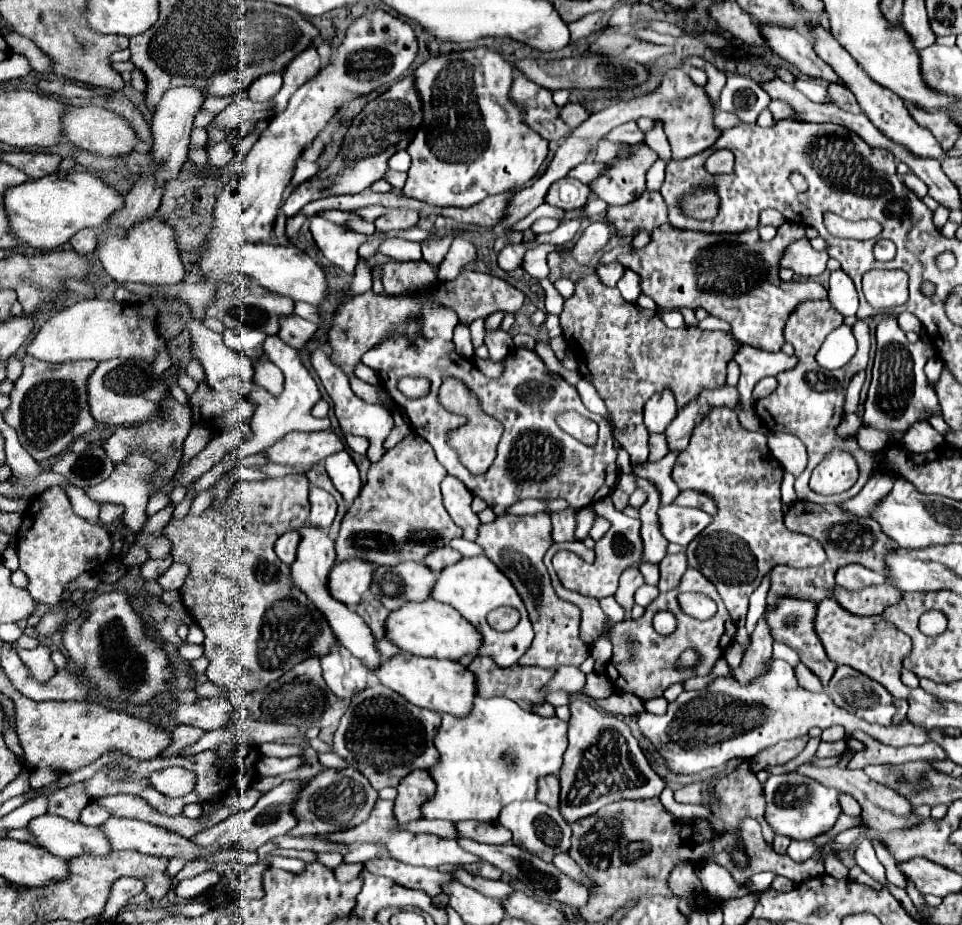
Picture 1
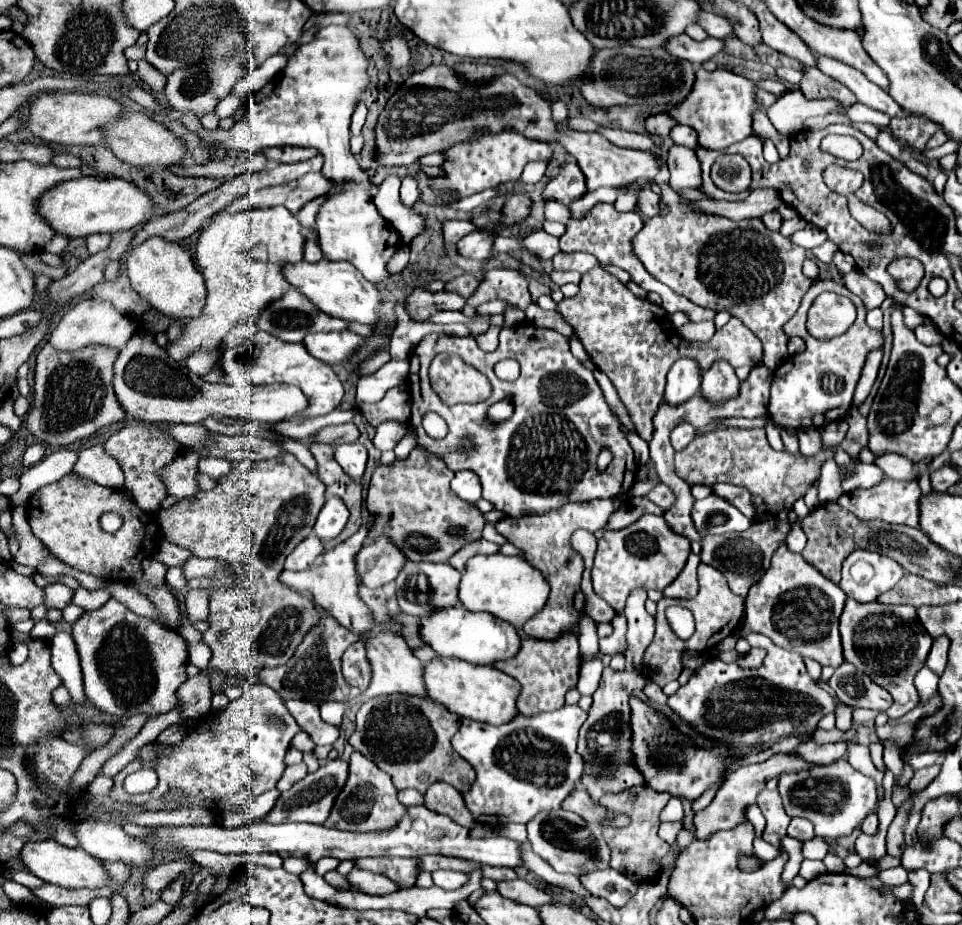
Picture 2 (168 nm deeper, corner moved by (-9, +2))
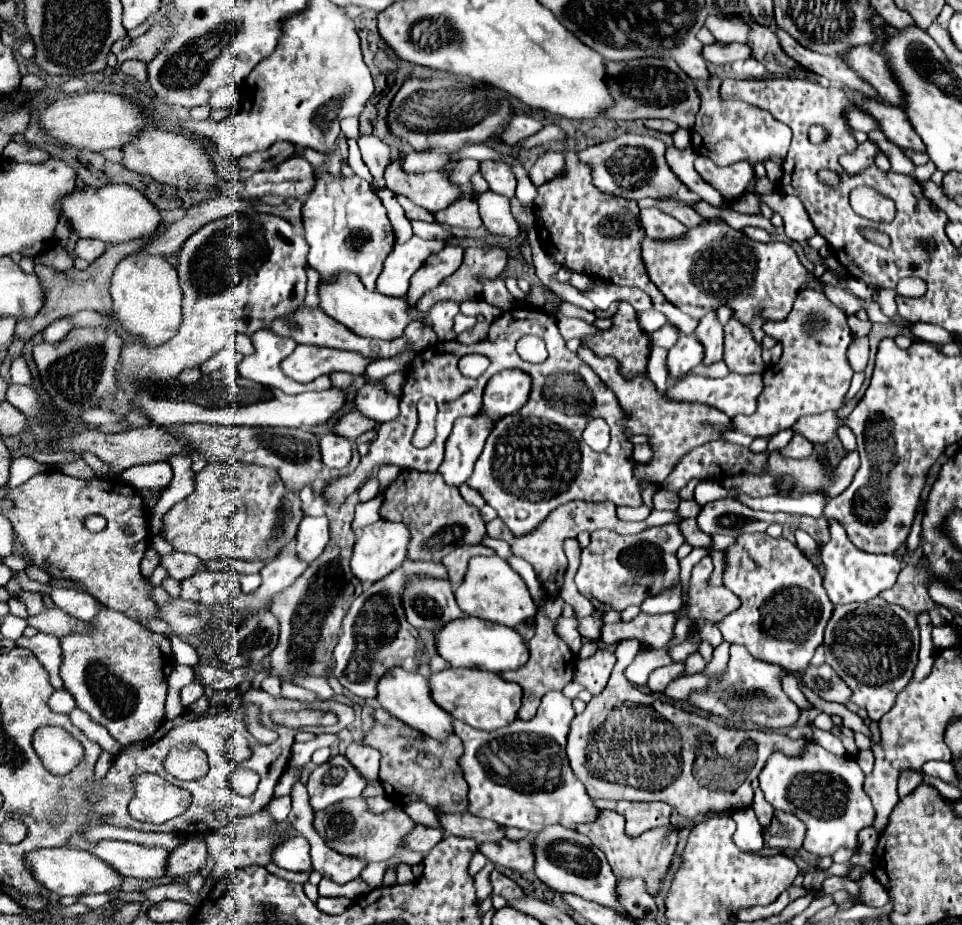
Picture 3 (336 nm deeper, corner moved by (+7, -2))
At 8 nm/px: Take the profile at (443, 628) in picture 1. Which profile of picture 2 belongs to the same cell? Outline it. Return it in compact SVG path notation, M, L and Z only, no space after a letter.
M462 606L442 608L440 612L432 612L420 618L420 638L438 656L452 656L474 664L492 664L496 660L506 660L508 656L516 654L516 648L520 648L520 636L512 628L512 624L498 620L488 612L470 612Z

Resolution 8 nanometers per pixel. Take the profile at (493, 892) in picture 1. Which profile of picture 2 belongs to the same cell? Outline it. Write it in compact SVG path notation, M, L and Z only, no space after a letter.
M524 880L496 882L496 890L500 896L510 898L518 904L526 904L526 906L542 906L546 902L552 902L550 894L546 894L542 888L536 888Z

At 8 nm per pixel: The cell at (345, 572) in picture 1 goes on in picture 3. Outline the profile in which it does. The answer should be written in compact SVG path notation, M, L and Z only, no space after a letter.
M378 520L370 526L366 526L362 530L362 534L356 540L354 546L354 554L352 554L352 572L358 580L362 582L372 582L372 580L380 580L384 578L388 572L396 570L404 560L406 560L406 550L408 550L408 542L410 542L410 530L406 524L400 522L390 522L390 520Z

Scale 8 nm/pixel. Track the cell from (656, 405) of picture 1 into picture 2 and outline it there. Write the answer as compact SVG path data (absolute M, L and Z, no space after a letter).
M676 360L668 372L668 382L664 390L664 402L668 406L678 406L700 392L700 370L692 360Z

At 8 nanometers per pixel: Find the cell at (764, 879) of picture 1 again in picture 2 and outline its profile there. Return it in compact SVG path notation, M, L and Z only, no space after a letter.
M805 859L802 862L802 867L800 868L800 875L807 881L826 873L826 867L823 861L820 860L810 860Z

